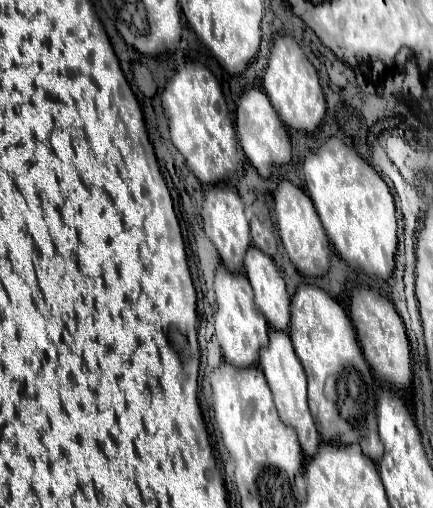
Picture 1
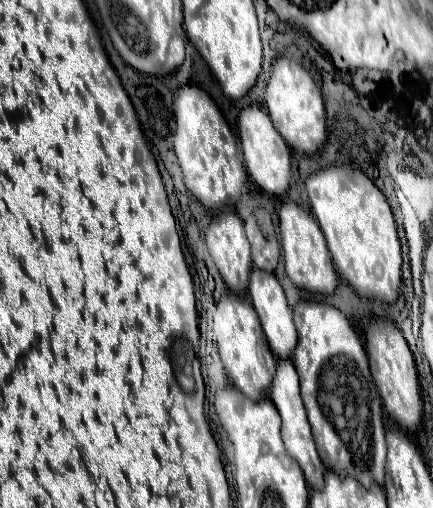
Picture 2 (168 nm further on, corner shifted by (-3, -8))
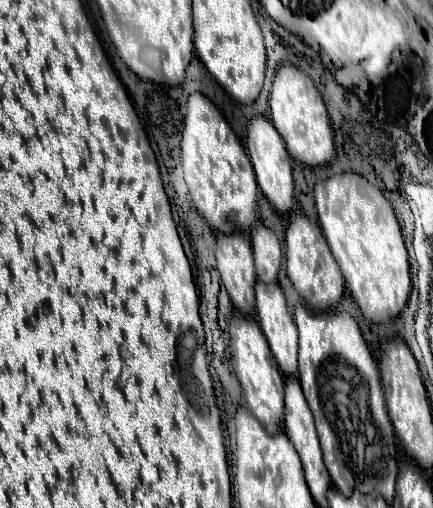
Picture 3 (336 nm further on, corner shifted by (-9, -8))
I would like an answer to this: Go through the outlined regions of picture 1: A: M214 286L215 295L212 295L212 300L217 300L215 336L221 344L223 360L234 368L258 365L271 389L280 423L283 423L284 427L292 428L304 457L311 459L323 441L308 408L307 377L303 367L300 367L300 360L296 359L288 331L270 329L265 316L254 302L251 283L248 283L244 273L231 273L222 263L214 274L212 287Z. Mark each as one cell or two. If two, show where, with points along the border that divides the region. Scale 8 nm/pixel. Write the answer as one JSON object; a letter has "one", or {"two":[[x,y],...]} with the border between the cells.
{"A":{"two":[[271,330],[267,334],[266,344],[259,351],[258,364]]}}

